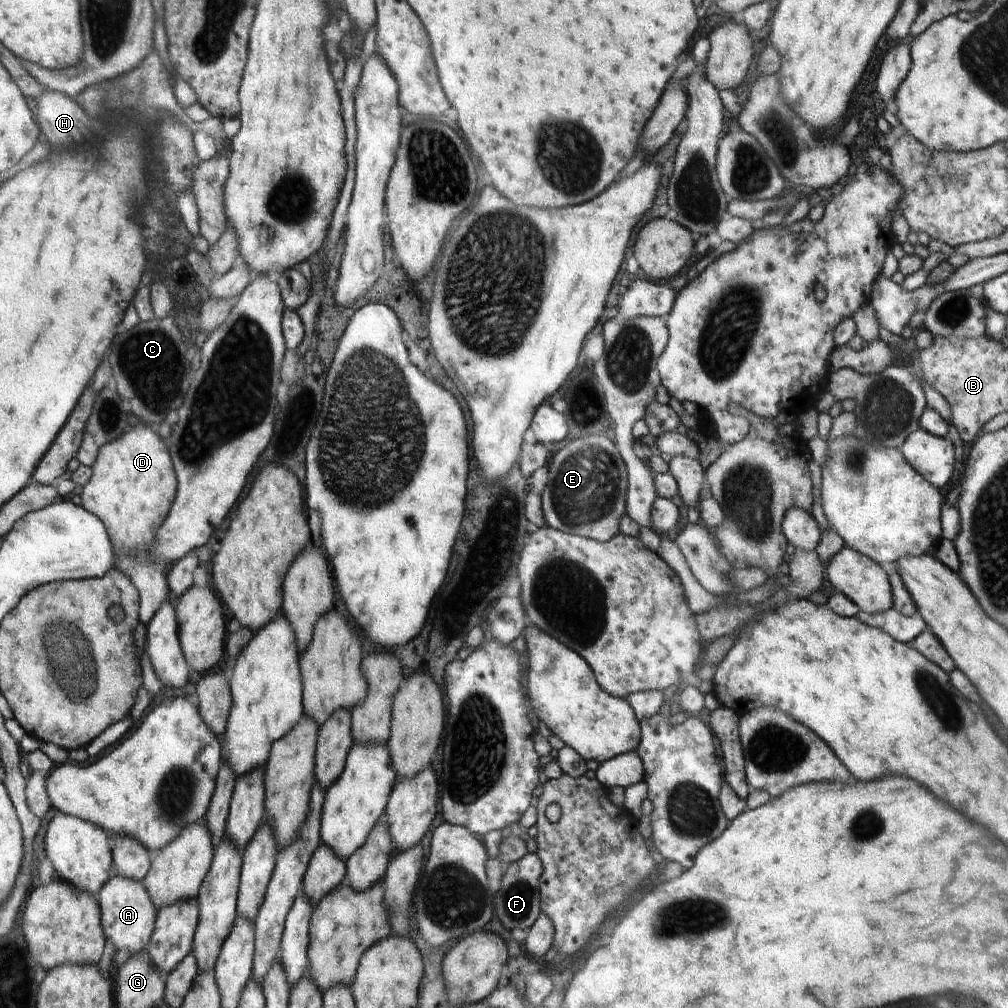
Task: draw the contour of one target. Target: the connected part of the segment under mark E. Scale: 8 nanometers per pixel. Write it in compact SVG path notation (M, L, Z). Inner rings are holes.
M588 434L584 438L570 440L556 455L550 456L548 481L542 490L544 520L556 530L604 542L619 533L620 517L625 513L626 493L627 466L615 442L604 434Z

